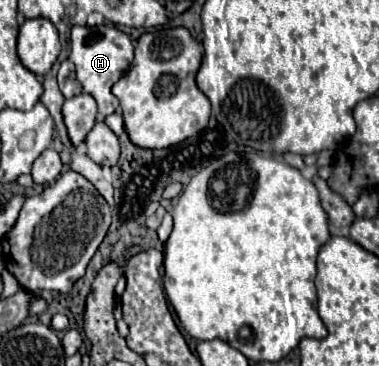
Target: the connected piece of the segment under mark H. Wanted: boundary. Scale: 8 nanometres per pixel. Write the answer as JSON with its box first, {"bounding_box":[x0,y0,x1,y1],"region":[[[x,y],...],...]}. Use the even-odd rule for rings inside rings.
{"bounding_box":[69,25,133,117],"region":[[[113,25],[99,27],[73,27],[71,29],[71,55],[69,61],[77,67],[77,79],[83,85],[83,91],[93,95],[99,107],[99,115],[107,117],[119,109],[119,99],[111,93],[111,85],[125,75],[133,61],[131,39]]]}

